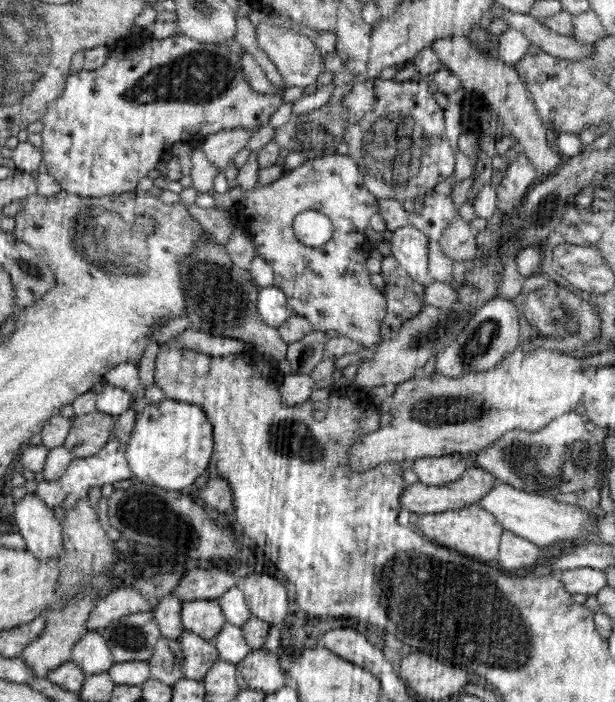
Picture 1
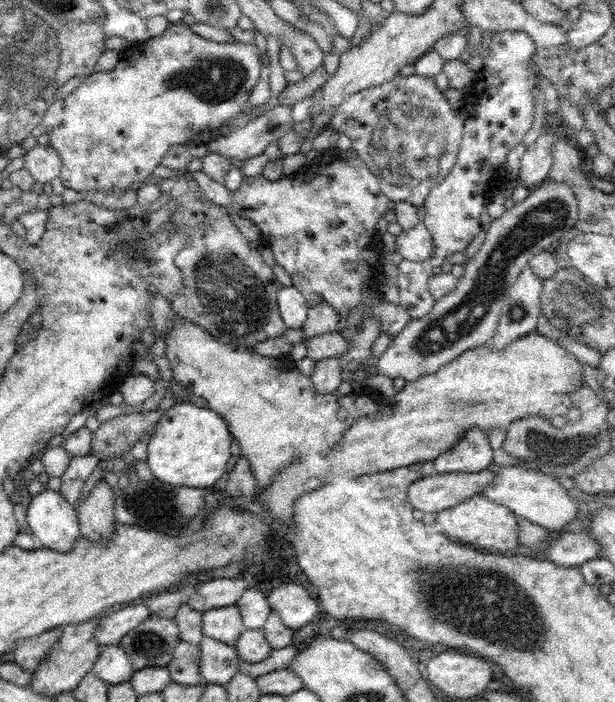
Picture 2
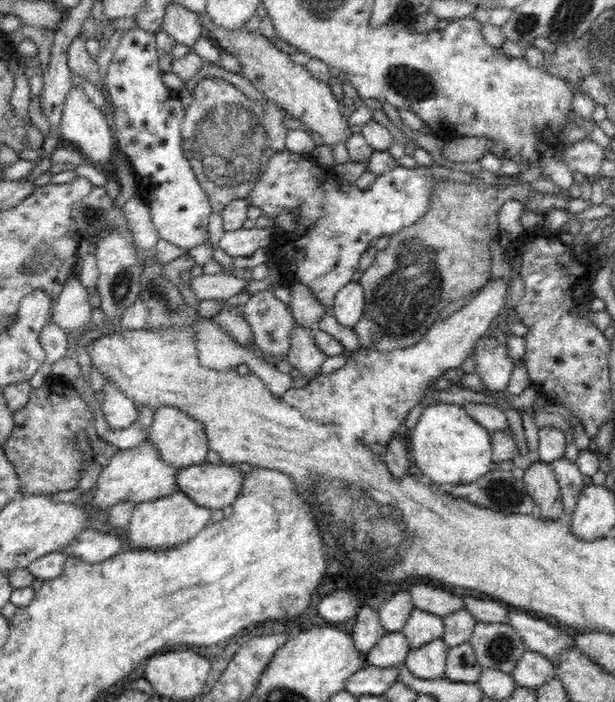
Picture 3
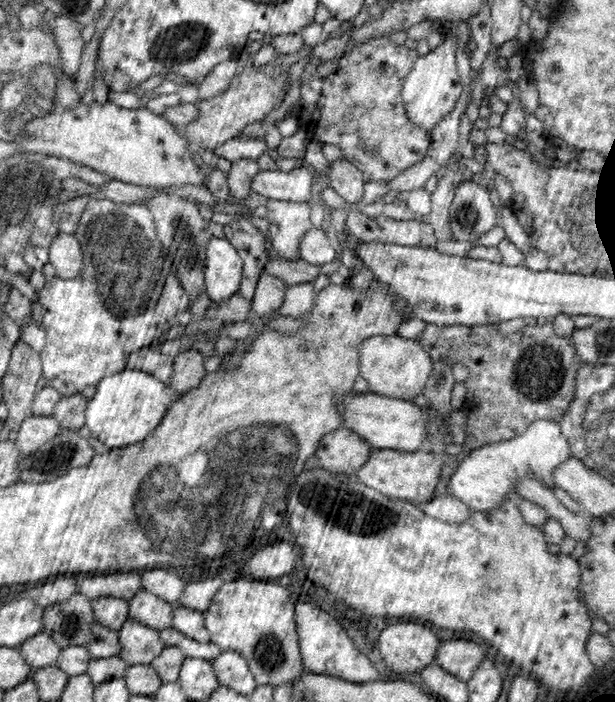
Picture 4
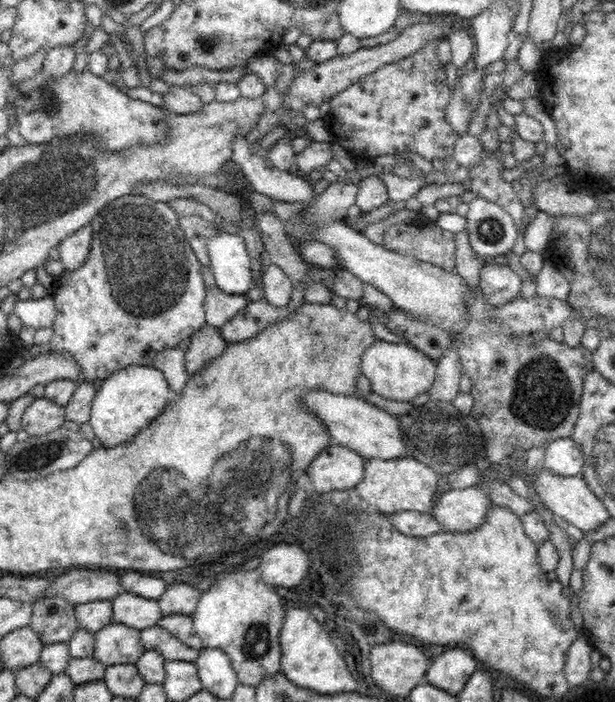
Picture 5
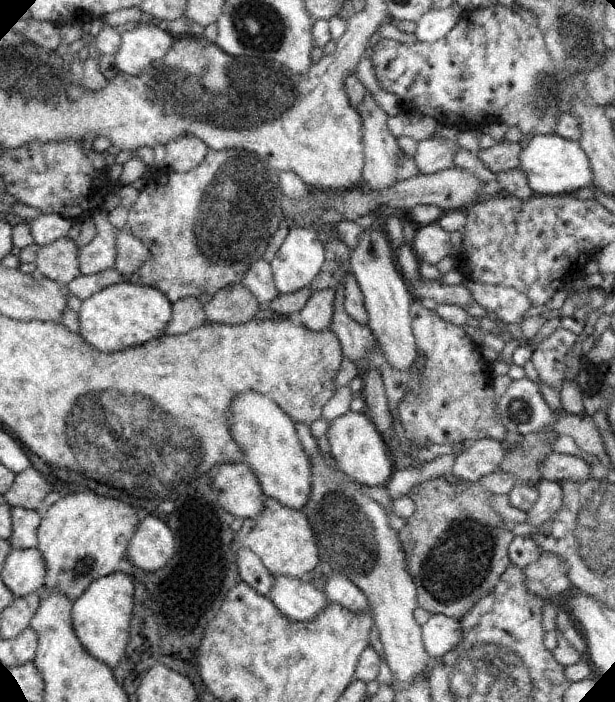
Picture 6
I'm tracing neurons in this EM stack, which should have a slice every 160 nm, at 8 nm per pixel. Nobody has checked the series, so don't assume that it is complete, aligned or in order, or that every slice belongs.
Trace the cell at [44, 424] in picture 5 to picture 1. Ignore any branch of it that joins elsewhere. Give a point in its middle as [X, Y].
[88, 553]

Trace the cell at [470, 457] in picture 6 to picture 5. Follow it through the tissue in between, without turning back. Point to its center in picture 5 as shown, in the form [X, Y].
[498, 284]

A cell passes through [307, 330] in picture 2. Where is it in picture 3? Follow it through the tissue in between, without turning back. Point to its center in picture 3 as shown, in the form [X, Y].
[306, 309]

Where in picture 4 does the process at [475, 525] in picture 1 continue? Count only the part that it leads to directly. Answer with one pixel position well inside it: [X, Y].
[413, 477]

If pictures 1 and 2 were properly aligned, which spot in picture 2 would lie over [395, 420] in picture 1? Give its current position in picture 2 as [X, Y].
[417, 416]

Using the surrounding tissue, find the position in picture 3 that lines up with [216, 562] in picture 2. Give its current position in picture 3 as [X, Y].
[420, 560]

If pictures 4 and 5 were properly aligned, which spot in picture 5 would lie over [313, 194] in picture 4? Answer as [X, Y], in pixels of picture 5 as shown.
[336, 204]

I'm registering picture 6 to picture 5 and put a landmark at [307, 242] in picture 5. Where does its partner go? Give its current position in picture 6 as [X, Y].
[371, 305]

